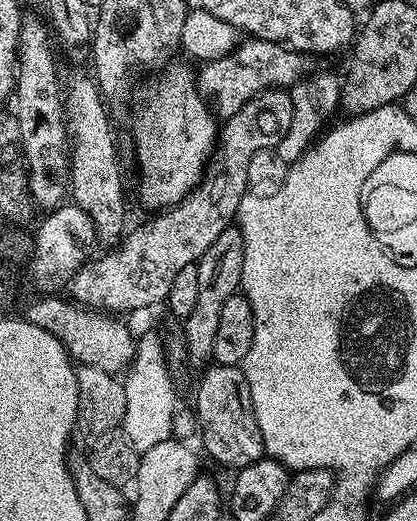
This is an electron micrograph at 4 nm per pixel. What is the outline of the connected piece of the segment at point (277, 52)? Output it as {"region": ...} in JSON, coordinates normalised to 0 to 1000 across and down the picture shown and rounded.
{"region":[[[592,75],[592,81],[585,77],[573,83],[530,111],[494,119],[484,127],[487,134],[475,134],[472,161],[489,188],[511,196],[523,223],[542,228],[578,213],[578,205],[588,205],[597,190],[607,190],[619,179],[633,179],[638,171],[674,171],[724,157],[736,117],[729,104],[671,86],[667,79]]]}

